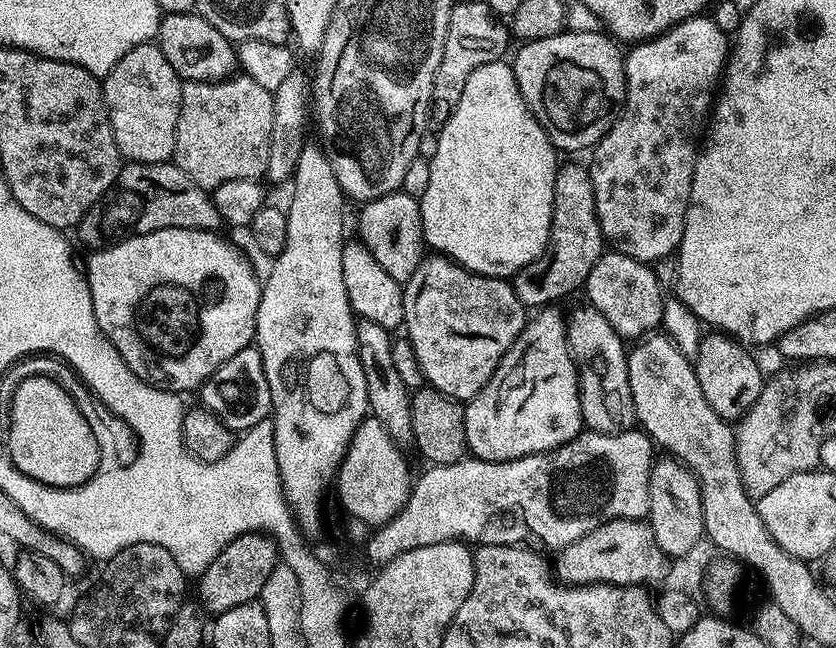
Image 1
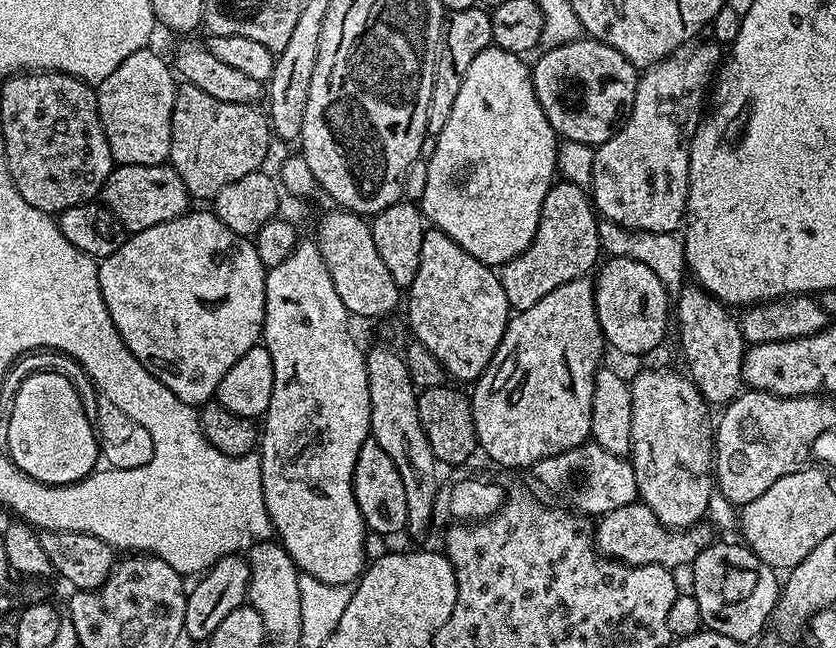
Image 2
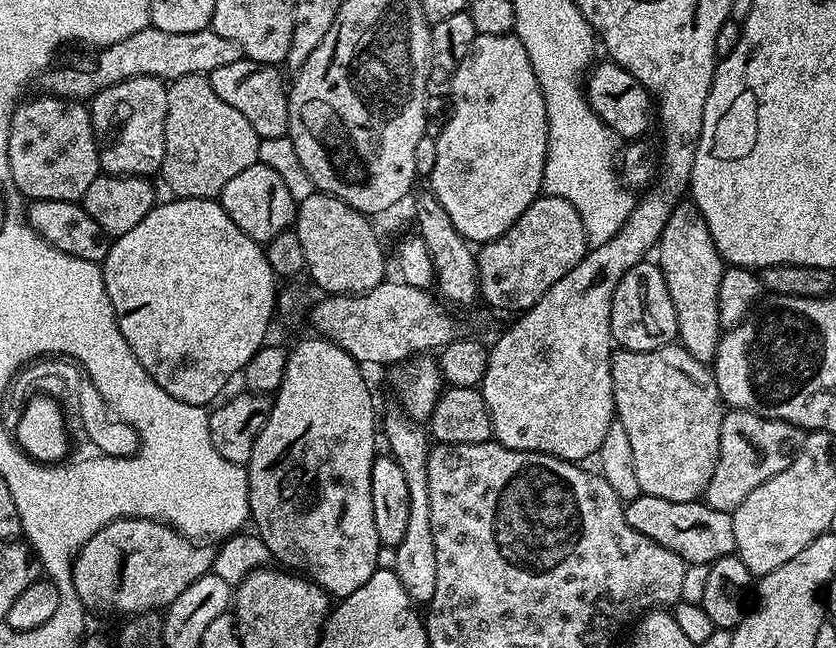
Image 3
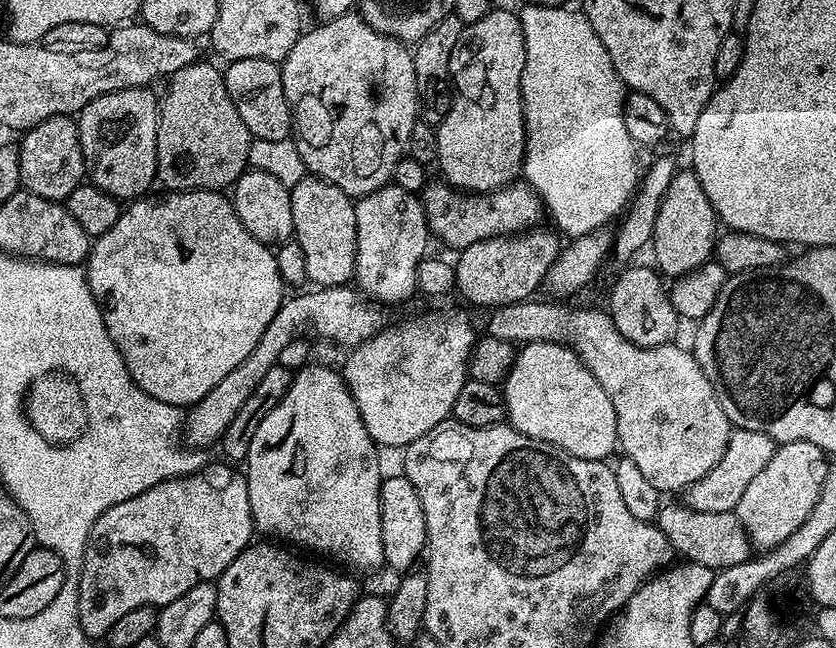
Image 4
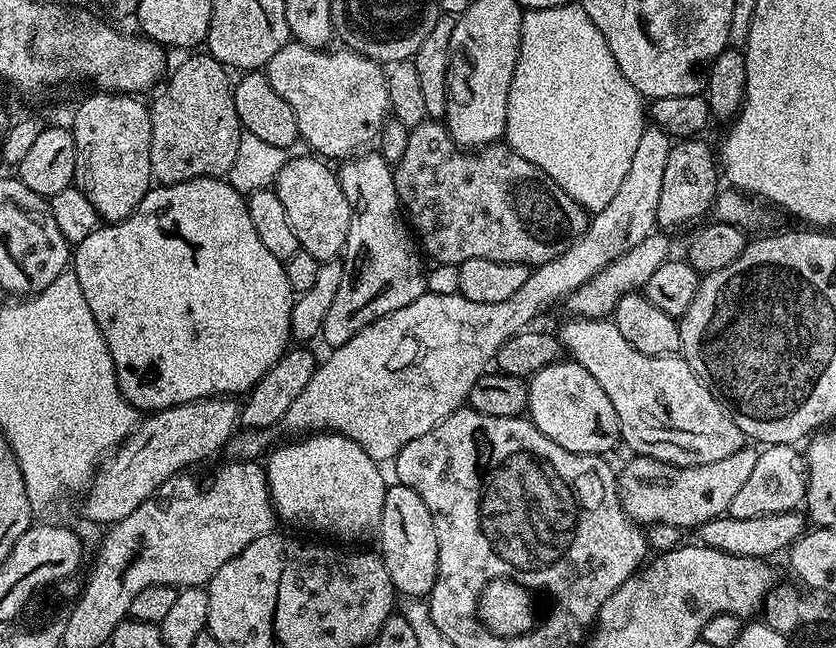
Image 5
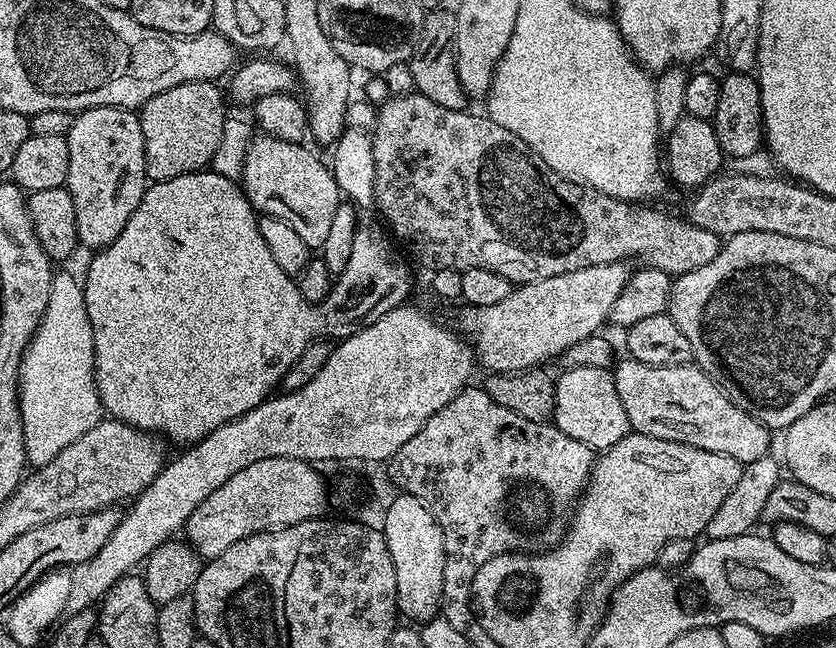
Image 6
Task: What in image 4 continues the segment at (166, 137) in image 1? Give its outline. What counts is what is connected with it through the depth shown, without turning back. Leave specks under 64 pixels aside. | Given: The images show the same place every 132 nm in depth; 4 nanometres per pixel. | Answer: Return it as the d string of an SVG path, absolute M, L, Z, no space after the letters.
M151 87L114 90L94 98L78 113L80 145L86 176L106 194L121 202L131 202L149 195L148 187L157 183L156 118L158 96Z

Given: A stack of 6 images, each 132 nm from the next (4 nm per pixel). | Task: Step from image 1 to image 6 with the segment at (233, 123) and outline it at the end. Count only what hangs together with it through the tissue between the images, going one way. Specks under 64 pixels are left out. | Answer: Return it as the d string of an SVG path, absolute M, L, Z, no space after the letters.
M210 80L182 82L182 86L173 86L170 90L162 90L162 94L154 94L154 98L147 100L139 109L144 139L144 168L149 181L178 178L211 165L226 119L220 86Z

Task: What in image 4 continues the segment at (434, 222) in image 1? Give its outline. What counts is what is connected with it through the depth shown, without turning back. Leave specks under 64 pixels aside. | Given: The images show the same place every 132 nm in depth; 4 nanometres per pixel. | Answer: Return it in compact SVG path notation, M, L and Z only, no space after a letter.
M493 7L484 18L478 22L467 25L464 33L458 38L454 46L454 54L450 58L450 77L451 87L456 87L456 97L452 100L452 105L448 108L448 113L444 116L444 121L440 124L440 129L436 132L436 156L440 159L439 175L453 188L475 194L478 192L493 192L498 188L507 187L521 175L524 166L524 143L526 142L526 130L524 129L524 107L522 106L522 70L526 66L526 38L522 30L522 22L515 11L511 12L508 8Z

